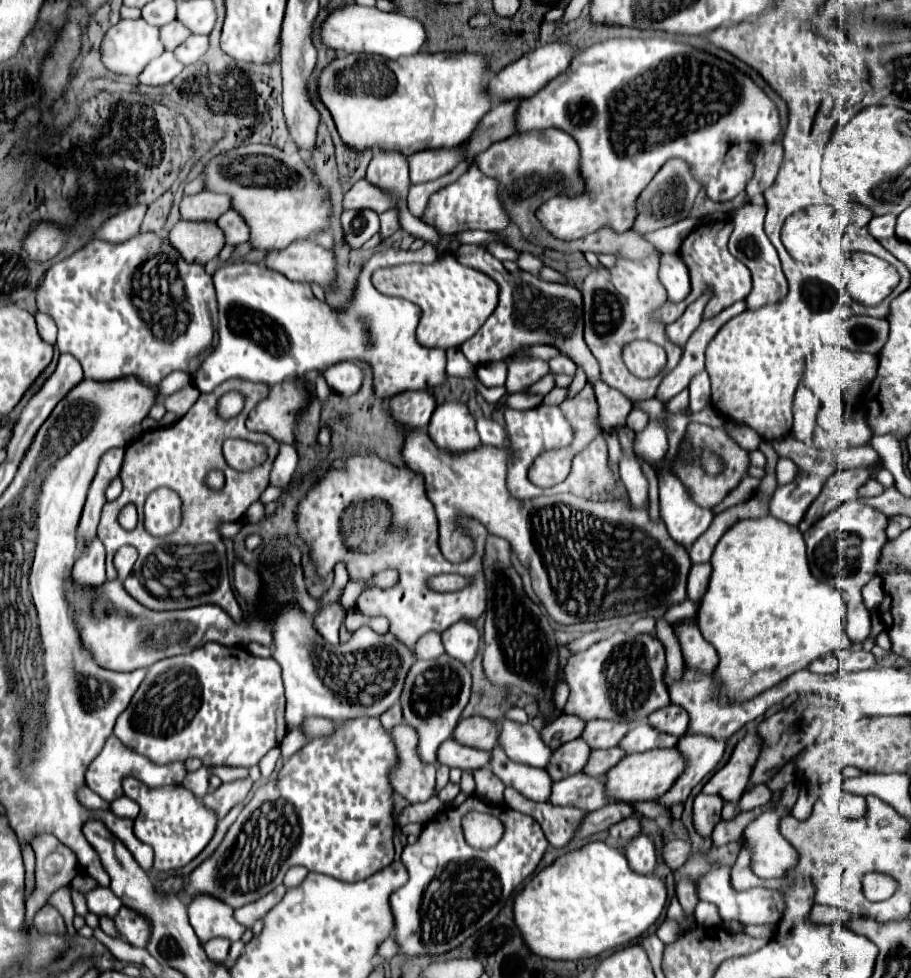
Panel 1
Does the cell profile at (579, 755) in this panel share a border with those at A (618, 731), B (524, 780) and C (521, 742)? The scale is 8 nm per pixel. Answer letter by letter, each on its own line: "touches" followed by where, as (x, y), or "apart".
A: touches (585, 742)
B: touches (548, 775)
C: touches (549, 759)

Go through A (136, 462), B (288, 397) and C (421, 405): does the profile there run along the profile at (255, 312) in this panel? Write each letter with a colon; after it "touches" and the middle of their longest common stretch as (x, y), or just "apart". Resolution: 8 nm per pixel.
A: touches (239, 378)
B: touches (282, 382)
C: touches (411, 390)

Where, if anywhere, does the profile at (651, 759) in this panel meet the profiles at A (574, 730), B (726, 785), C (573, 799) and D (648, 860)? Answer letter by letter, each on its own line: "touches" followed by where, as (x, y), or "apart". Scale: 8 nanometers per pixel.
A: apart
B: apart
C: touches (606, 789)
D: apart

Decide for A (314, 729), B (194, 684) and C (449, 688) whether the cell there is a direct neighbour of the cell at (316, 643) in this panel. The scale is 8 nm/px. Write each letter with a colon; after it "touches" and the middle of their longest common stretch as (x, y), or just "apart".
A: touches (318, 717)
B: touches (283, 688)
C: touches (404, 680)

